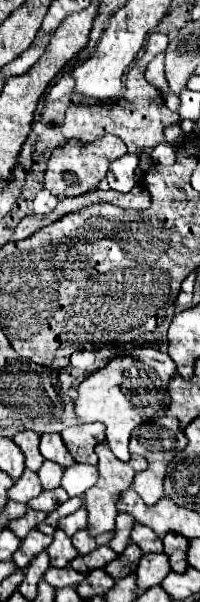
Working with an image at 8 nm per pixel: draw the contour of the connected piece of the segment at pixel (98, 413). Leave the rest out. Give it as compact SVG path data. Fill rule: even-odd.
M135 347L123 357L111 359L103 369L89 375L77 389L75 413L83 423L101 421L107 425L109 449L121 459L129 461L129 435L145 421L163 417L167 411L169 391L167 383L177 373L173 359L155 347Z

